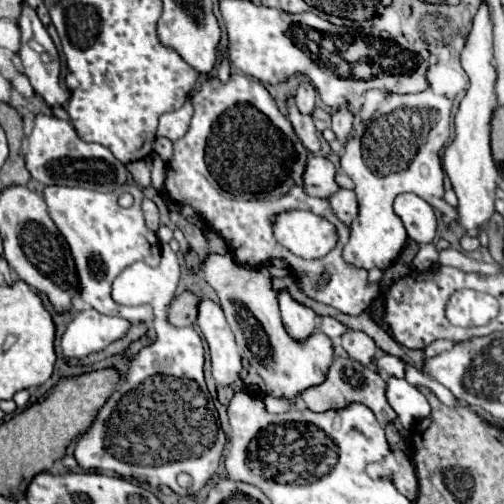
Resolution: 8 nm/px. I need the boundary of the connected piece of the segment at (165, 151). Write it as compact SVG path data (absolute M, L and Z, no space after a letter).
M158 137L154 145L156 145L156 153L158 153L164 161L168 161L170 155L172 155L172 141L166 139L166 137Z

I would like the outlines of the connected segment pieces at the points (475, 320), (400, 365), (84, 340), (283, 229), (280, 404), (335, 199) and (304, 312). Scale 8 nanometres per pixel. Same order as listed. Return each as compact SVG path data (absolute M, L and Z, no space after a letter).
M462 289L454 291L446 303L446 317L458 327L482 327L488 325L498 311L498 303L492 295Z
M380 351L380 353L376 353L376 355L374 355L372 365L376 367L376 371L378 371L378 373L380 373L380 371L384 371L388 377L390 377L390 375L394 375L394 377L398 377L398 379L402 379L402 377L404 377L406 367L408 367L408 363L406 363L404 359L394 357L394 355L390 355L390 353L384 353L384 351Z
M94 309L80 311L72 317L72 321L68 323L66 333L62 335L62 343L60 343L62 345L62 357L64 357L64 361L88 357L90 353L105 349L116 339L122 339L126 335L126 331L128 331L128 323L118 319L118 317L106 317L106 315L100 315Z
M290 211L274 217L274 233L280 243L294 241L294 255L324 257L334 249L336 227L308 211Z
M264 395L264 403L266 403L266 411L270 413L284 413L288 407L292 407L288 399L274 399L270 395Z
M340 189L336 195L332 195L330 199L330 205L332 205L332 211L336 213L336 217L350 225L356 217L358 217L358 199L354 195L354 191L350 189Z
M286 291L280 293L278 305L280 305L284 327L286 327L286 331L290 333L292 339L302 341L302 339L308 339L310 335L314 335L314 331L316 331L314 311L310 311L308 307L296 303Z

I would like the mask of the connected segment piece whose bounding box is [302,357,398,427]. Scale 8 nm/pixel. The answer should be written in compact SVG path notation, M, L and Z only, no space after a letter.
M336 357L334 363L332 363L332 367L330 367L330 371L328 371L328 375L326 375L326 381L322 385L318 385L318 387L312 387L312 389L304 391L302 393L302 401L314 413L318 413L318 411L330 411L330 409L338 411L342 407L348 407L350 403L362 403L362 405L366 405L366 407L372 409L372 413L376 415L378 423L382 423L382 427L388 425L388 423L396 423L398 421L398 417L394 415L394 409L388 405L384 379L376 371L364 367L362 363L358 363L354 359Z

